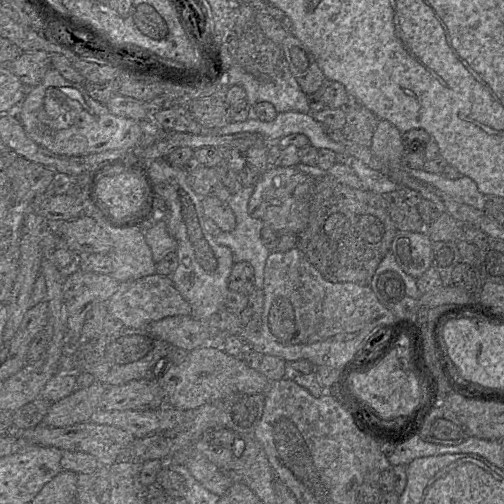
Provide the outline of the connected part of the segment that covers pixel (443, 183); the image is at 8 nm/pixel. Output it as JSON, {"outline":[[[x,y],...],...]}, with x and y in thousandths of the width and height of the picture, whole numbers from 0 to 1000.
{"outline":[[[808,337],[812,345],[857,371],[871,385],[885,385],[895,393],[940,411],[960,417],[962,389],[950,381],[944,363],[927,349],[909,355],[889,355],[877,345],[861,345],[841,337]]]}

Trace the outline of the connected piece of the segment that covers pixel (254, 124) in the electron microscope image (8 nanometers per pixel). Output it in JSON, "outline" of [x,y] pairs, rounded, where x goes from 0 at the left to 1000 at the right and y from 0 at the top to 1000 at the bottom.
{"outline":[[[562,222],[544,238],[528,242],[496,232],[480,242],[454,242],[437,256],[407,258],[401,266],[456,268],[512,264],[538,282],[552,282],[573,266],[601,266],[627,296],[653,296],[665,304],[687,304],[685,292],[651,270],[651,256],[629,242],[617,224]]]}

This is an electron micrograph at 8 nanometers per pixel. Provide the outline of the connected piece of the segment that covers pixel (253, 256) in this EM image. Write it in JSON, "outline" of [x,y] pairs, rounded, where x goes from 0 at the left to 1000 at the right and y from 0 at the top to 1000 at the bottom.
{"outline":[[[504,369],[480,371],[456,387],[448,403],[466,425],[468,448],[456,460],[440,458],[425,476],[456,492],[464,522],[494,520],[504,534],[506,571],[522,573],[524,532],[536,498],[520,480],[518,456],[524,440],[492,423],[494,395],[502,379]]]}

